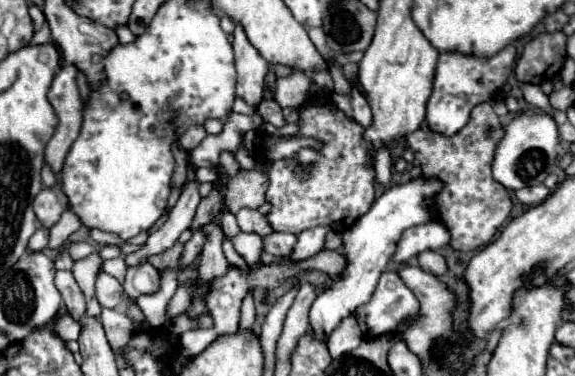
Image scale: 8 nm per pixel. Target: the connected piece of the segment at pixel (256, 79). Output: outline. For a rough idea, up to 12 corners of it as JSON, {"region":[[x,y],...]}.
{"region":[[235,25],[233,51],[237,97],[259,105],[263,77],[292,73],[271,65],[251,47],[243,27]]}

